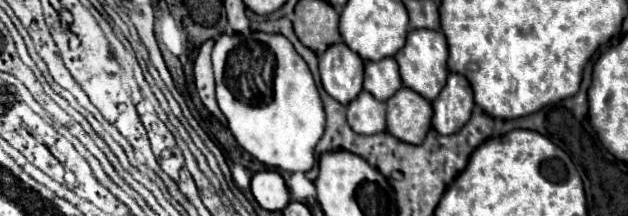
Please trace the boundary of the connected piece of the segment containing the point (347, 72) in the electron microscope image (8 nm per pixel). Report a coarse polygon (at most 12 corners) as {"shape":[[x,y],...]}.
{"shape":[[344,42],[320,58],[324,90],[340,104],[362,90],[364,62]]}

